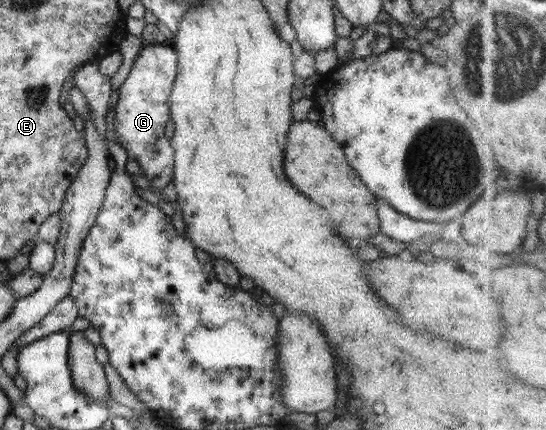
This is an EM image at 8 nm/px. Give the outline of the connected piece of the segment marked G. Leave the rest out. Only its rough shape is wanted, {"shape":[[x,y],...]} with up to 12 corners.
{"shape":[[143,46],[118,90],[118,144],[162,189],[173,181],[164,136],[176,50]]}

